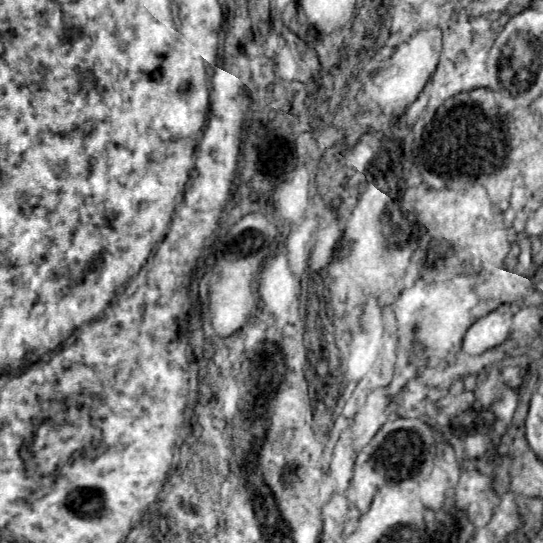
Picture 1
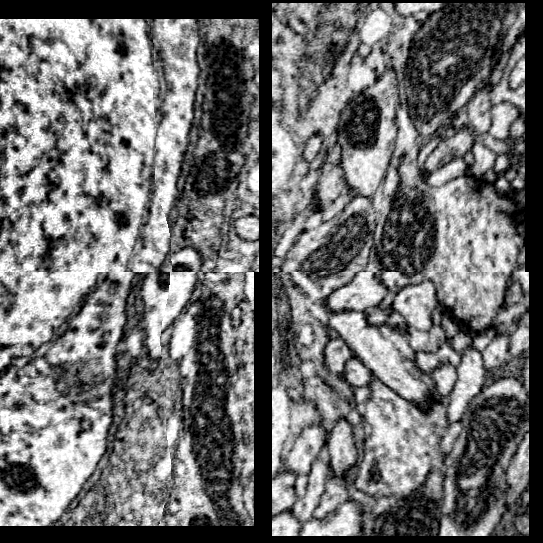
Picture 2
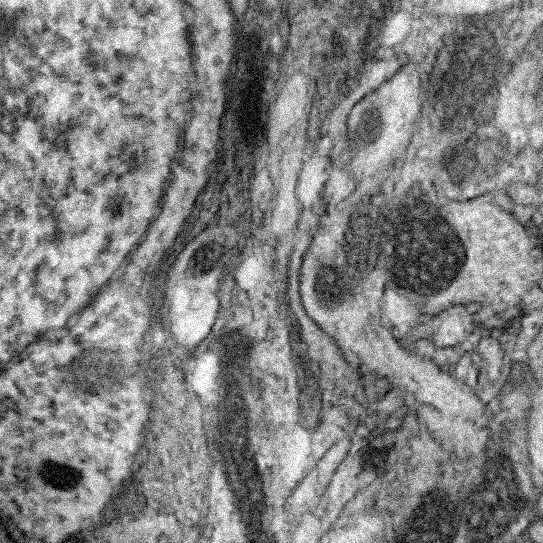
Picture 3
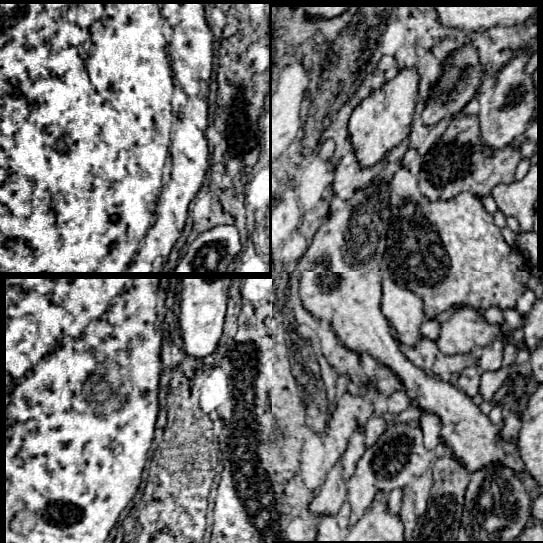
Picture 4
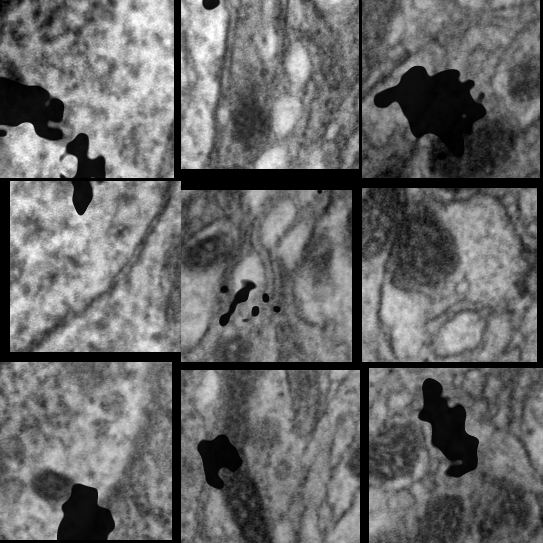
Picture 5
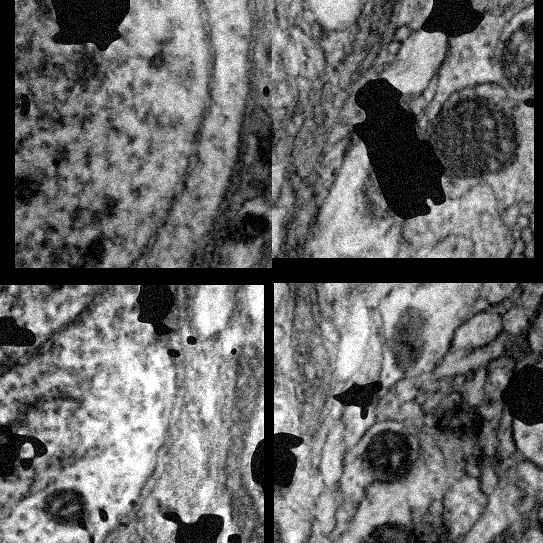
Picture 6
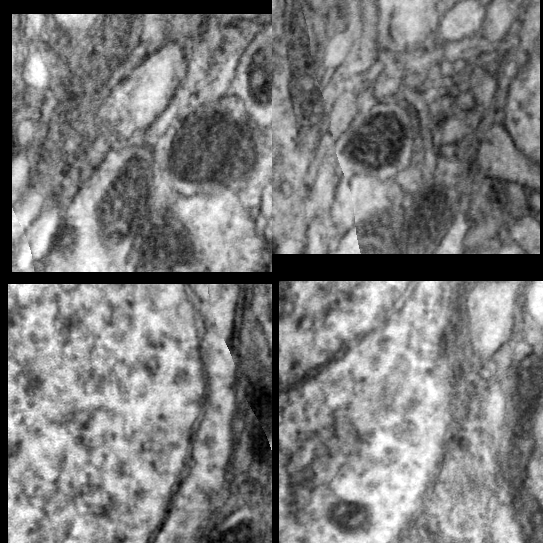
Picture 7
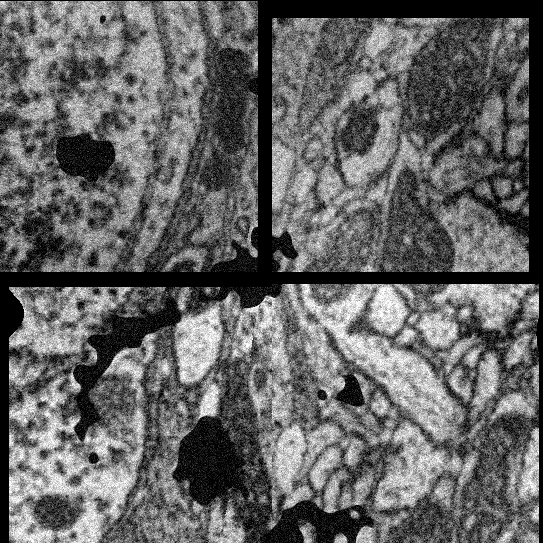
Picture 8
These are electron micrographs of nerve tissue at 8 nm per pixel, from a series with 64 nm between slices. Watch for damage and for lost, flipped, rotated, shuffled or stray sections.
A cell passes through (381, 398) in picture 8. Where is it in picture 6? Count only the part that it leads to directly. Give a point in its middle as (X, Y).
(406, 390)

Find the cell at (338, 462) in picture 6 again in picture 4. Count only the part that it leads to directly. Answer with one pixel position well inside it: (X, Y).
(327, 502)

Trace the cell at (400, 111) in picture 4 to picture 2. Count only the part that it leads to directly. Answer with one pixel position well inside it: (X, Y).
(368, 135)

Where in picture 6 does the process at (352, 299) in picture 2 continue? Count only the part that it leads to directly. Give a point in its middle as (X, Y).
(419, 321)

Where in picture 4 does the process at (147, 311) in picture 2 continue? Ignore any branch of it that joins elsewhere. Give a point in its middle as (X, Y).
(206, 287)

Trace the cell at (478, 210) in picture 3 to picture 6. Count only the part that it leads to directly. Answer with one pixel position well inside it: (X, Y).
(435, 216)

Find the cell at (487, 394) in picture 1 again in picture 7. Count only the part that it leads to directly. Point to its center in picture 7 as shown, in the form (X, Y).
(485, 85)

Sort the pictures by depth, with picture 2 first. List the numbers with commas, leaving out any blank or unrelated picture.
2, 8, 3, 4, 5, 7, 1, 6

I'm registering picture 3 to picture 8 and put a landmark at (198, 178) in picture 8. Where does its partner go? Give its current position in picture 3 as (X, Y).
(217, 165)

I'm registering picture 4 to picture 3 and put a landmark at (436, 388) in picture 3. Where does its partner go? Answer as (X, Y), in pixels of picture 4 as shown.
(438, 396)

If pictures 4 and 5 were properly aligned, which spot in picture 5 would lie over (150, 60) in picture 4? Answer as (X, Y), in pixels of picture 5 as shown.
(157, 45)

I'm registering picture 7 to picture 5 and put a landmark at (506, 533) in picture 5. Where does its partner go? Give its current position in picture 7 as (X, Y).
(492, 223)

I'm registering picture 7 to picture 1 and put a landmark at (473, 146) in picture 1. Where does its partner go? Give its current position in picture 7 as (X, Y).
(224, 154)

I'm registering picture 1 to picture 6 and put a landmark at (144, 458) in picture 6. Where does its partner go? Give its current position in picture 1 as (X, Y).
(167, 455)

